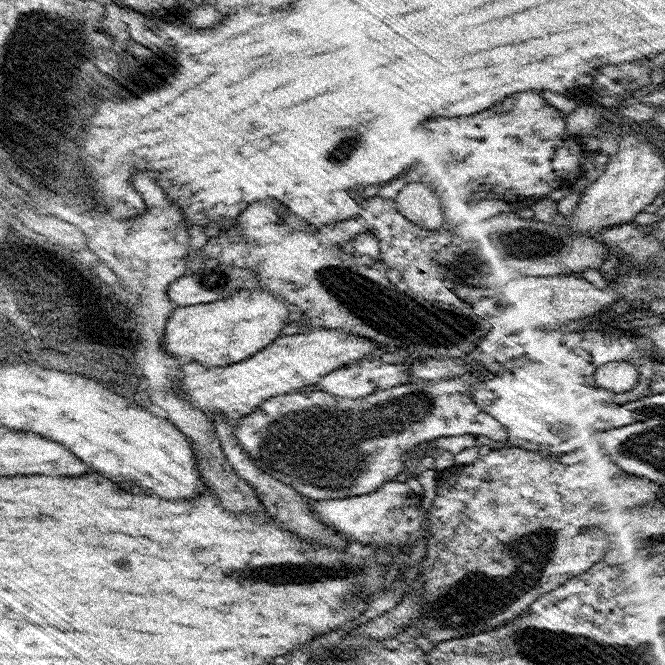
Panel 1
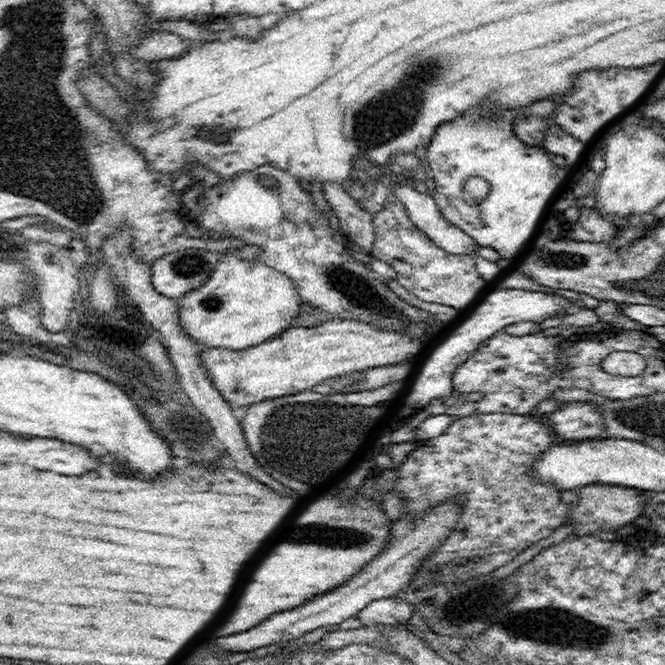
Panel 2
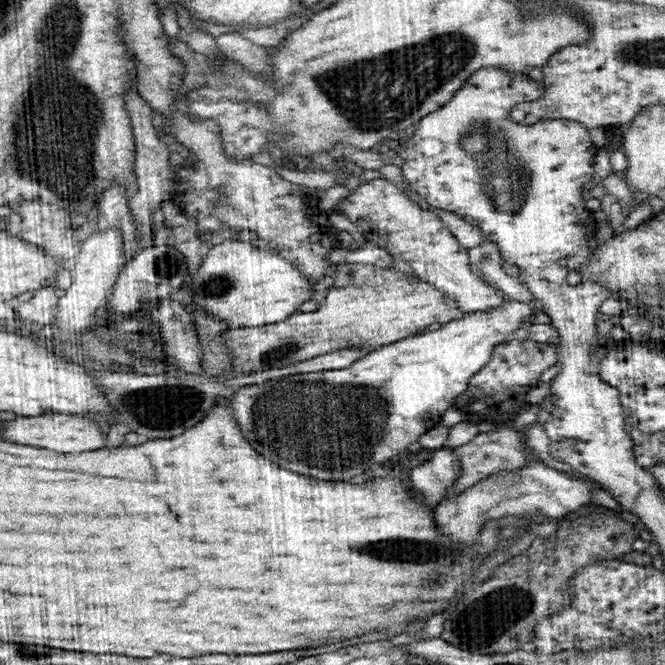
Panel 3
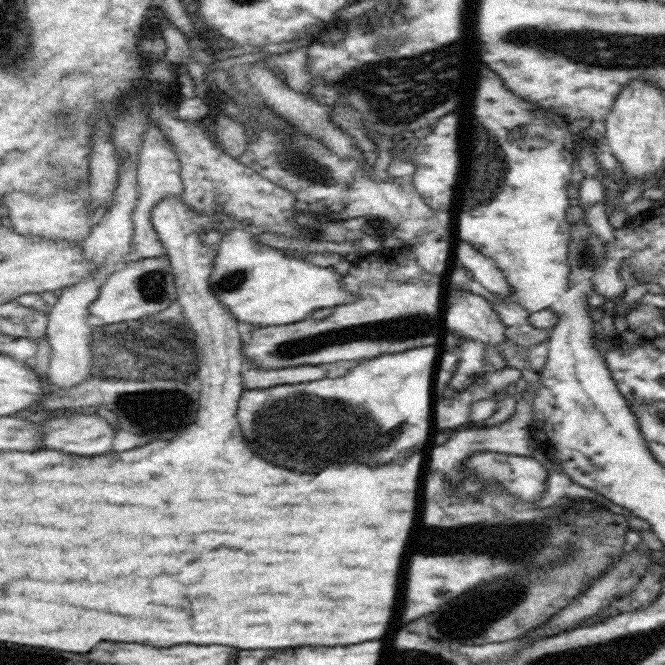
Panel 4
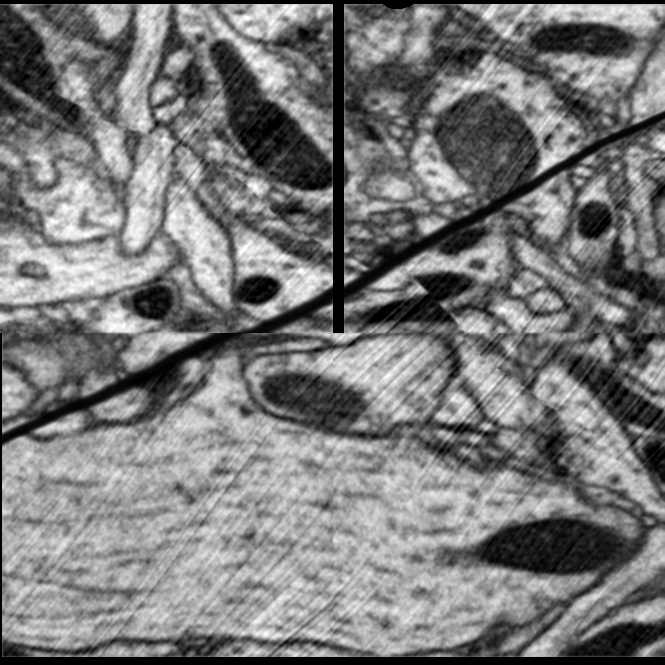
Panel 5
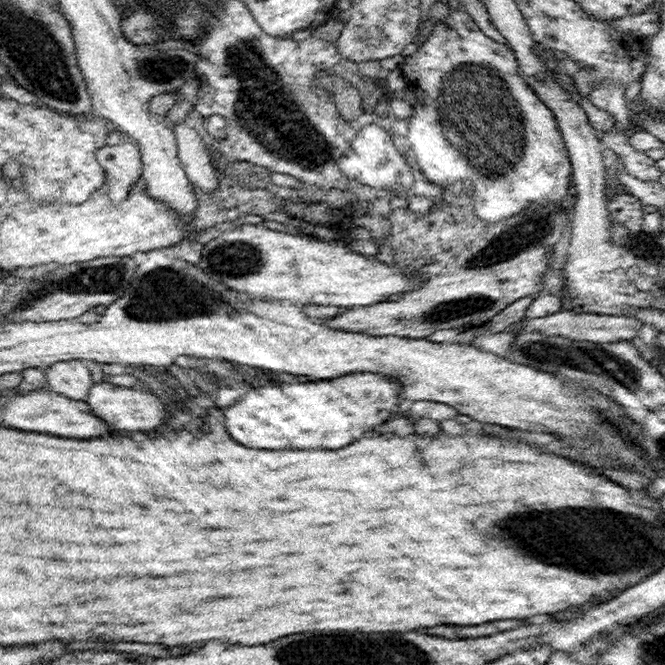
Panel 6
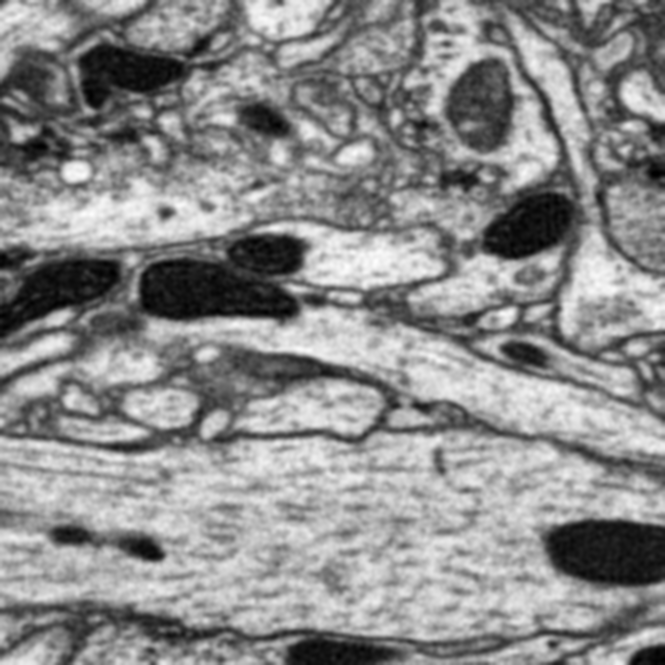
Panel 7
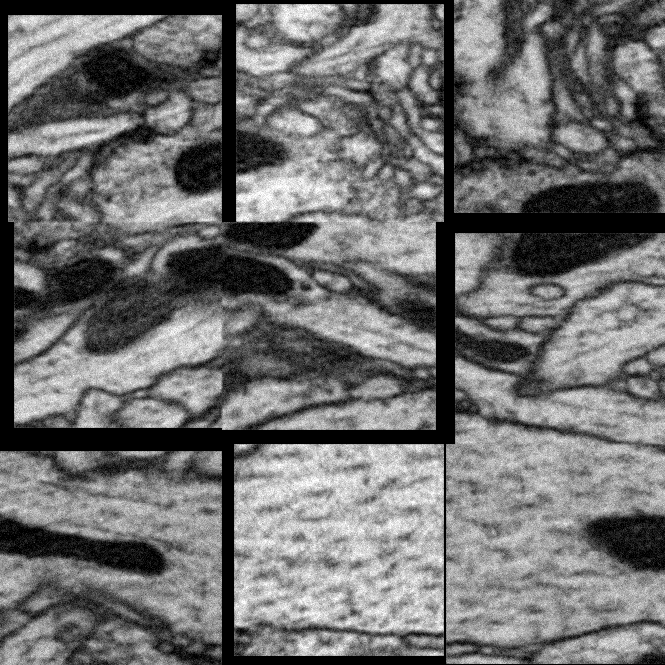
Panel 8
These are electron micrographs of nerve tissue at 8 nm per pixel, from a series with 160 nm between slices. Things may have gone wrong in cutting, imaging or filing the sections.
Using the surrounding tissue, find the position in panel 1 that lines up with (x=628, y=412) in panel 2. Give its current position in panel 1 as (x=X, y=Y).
(x=644, y=440)

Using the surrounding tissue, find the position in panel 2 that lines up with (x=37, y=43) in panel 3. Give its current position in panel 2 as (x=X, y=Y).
(x=15, y=69)

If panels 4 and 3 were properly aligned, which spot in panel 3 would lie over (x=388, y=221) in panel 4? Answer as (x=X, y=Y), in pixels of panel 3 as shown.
(x=379, y=212)

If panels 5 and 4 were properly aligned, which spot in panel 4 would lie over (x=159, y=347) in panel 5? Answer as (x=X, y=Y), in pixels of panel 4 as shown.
(x=133, y=344)

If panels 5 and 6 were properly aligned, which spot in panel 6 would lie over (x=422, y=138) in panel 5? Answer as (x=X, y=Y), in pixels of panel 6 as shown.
(x=417, y=113)

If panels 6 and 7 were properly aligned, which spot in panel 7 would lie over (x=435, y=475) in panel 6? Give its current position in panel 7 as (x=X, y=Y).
(x=453, y=485)

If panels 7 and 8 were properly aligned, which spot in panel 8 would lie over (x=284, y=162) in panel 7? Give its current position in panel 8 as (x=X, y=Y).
(x=296, y=163)

